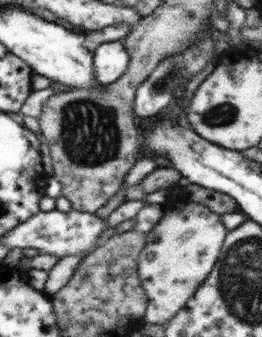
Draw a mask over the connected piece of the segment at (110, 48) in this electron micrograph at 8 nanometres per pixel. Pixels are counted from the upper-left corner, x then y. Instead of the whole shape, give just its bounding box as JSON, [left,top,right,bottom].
[94,40,130,84]

